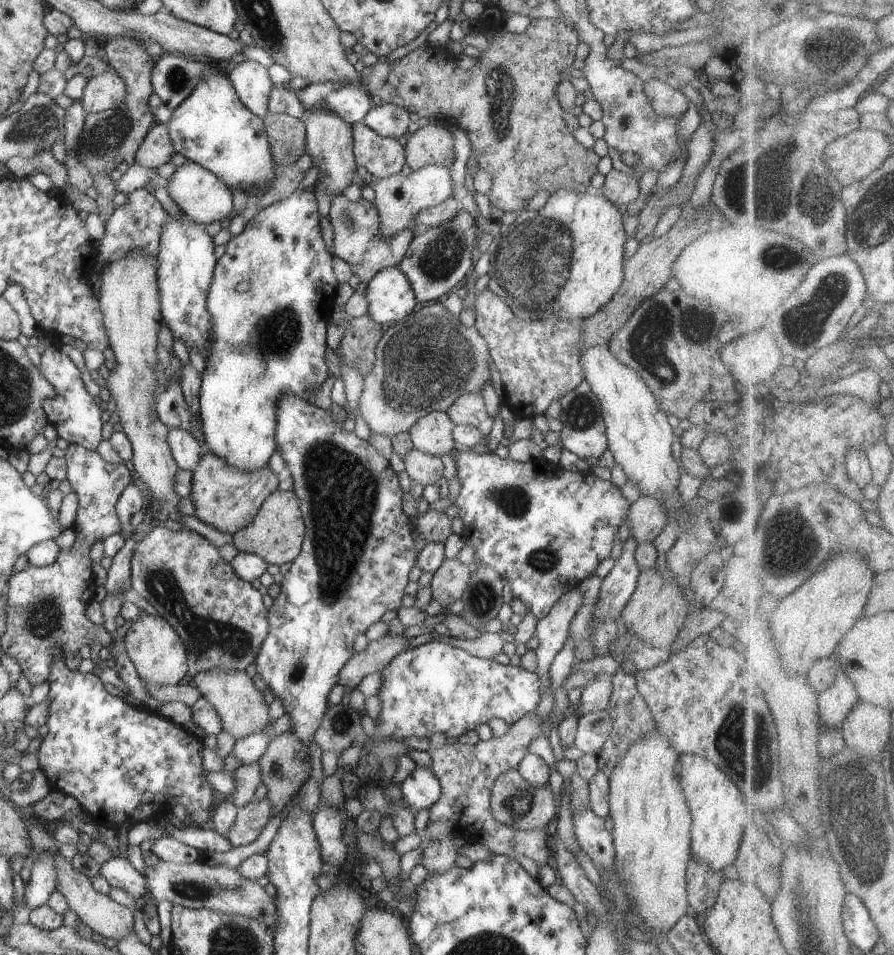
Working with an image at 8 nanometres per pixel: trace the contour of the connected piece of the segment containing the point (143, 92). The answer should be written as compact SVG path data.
M118 36L108 39L106 46L102 48L101 57L122 78L127 94L122 108L97 114L88 113L86 116L82 140L78 142L78 154L80 160L86 164L91 177L102 172L110 174L122 162L134 165L138 148L153 124L157 122L154 110L148 104L153 93L151 74L155 60L146 52L146 46L134 38Z

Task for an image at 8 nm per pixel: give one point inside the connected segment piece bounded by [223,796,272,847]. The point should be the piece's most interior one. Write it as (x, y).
(251, 819)

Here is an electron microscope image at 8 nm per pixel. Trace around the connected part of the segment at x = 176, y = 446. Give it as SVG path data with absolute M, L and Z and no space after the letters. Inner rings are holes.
M172 428L168 434L168 445L174 462L182 470L194 471L205 455L204 444L197 441L190 432L182 428Z

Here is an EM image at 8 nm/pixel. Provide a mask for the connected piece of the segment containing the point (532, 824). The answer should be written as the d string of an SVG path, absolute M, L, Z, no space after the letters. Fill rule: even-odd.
M517 768L502 772L492 786L490 794L490 810L492 816L506 826L512 826L524 832L532 832L538 828L552 826L556 820L556 802L554 801L554 792L548 788L534 788L530 786L524 778L518 773Z

